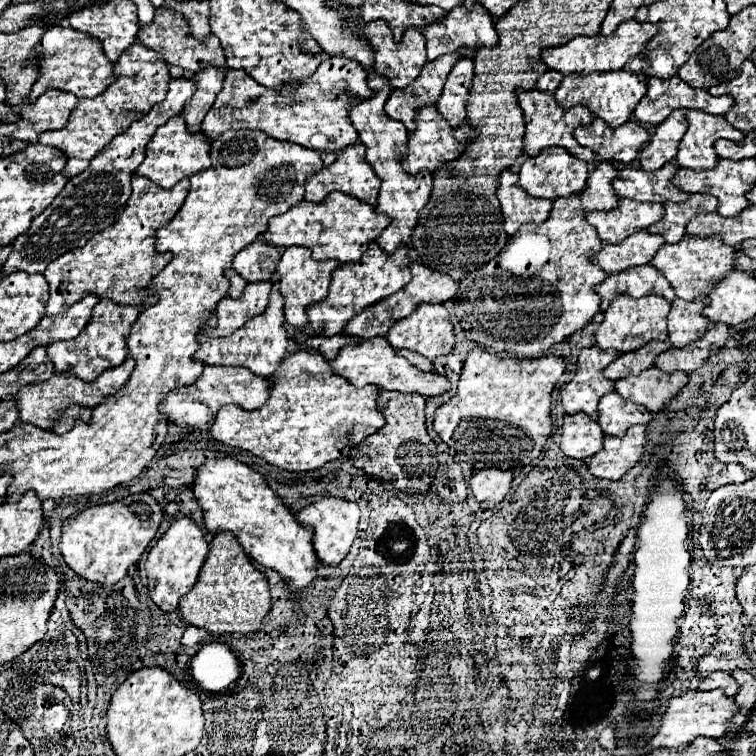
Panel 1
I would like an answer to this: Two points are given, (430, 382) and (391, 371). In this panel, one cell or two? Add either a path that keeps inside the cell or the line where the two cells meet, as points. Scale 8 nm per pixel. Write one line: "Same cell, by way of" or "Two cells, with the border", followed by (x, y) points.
Same cell, by way of (410, 377)

